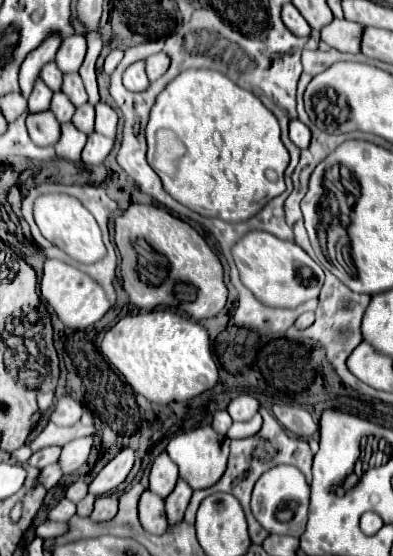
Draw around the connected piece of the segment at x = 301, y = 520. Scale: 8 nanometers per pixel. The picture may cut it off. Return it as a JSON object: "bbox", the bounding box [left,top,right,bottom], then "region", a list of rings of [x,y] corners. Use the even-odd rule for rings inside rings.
{"bbox":[251,465,309,537],"region":[[[277,465],[277,469],[269,469],[255,483],[251,497],[251,511],[255,519],[267,533],[289,533],[293,537],[301,537],[307,525],[307,507],[309,507],[309,485],[303,473],[293,465]],[[273,529],[293,529],[293,531],[273,531]]]}

